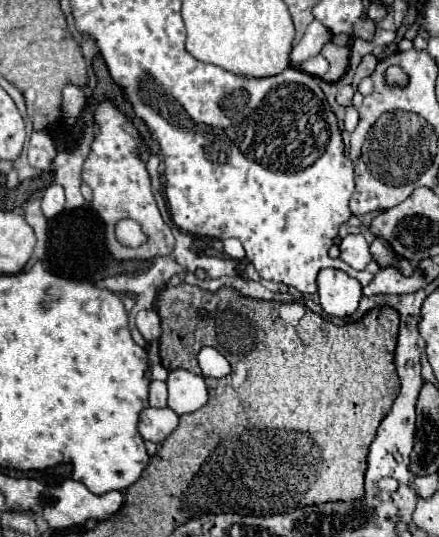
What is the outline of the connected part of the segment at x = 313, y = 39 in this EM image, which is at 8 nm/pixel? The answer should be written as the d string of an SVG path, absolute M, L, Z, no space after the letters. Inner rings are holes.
M313 20L313 22L307 26L301 42L293 48L293 52L291 52L291 62L299 66L301 62L317 56L317 54L321 52L321 48L331 40L331 36L333 36L333 34L329 34L329 30L327 30L325 26L321 26L321 22Z

